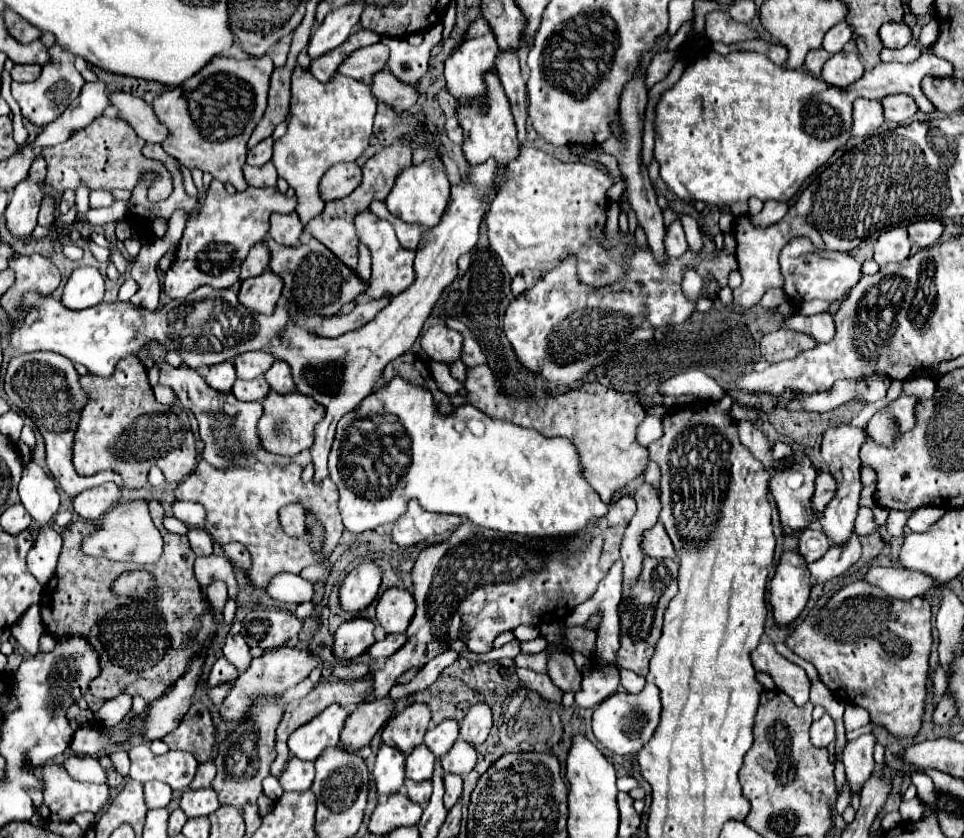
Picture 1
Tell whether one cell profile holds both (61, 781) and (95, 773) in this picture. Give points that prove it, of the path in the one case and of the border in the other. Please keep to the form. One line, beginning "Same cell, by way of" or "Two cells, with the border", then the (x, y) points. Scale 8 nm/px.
Two cells, with the border (63, 763), (69, 775), (73, 779), (75, 779), (75, 781), (81, 781), (81, 783), (99, 783), (99, 785), (107, 784)

